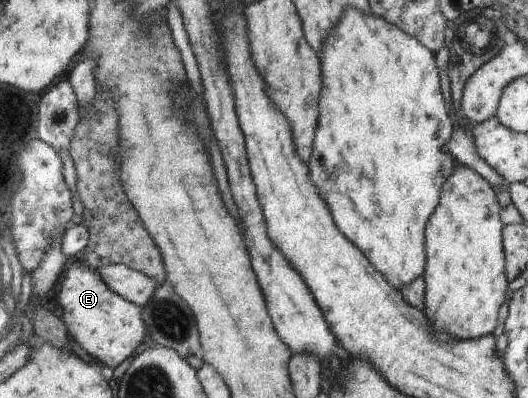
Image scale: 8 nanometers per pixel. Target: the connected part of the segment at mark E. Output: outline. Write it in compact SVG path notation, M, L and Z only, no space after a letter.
M80 257L73 264L68 263L67 270L59 301L72 337L77 341L80 351L96 363L114 369L120 367L148 333L142 309L138 304L116 293L98 270L92 269Z

